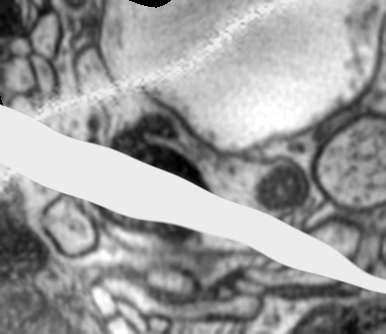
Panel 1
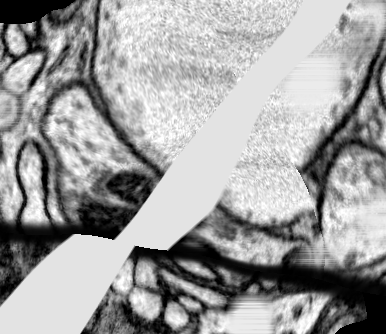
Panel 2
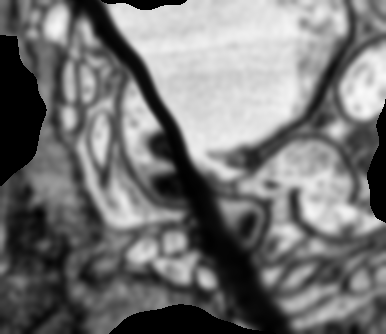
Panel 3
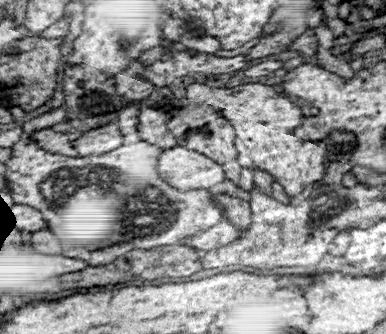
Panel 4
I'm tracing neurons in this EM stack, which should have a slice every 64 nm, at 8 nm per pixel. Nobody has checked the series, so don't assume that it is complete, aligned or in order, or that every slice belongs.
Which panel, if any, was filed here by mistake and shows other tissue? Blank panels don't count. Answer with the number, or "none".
4

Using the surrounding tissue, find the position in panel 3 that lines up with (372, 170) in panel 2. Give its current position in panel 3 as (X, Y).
(312, 155)

